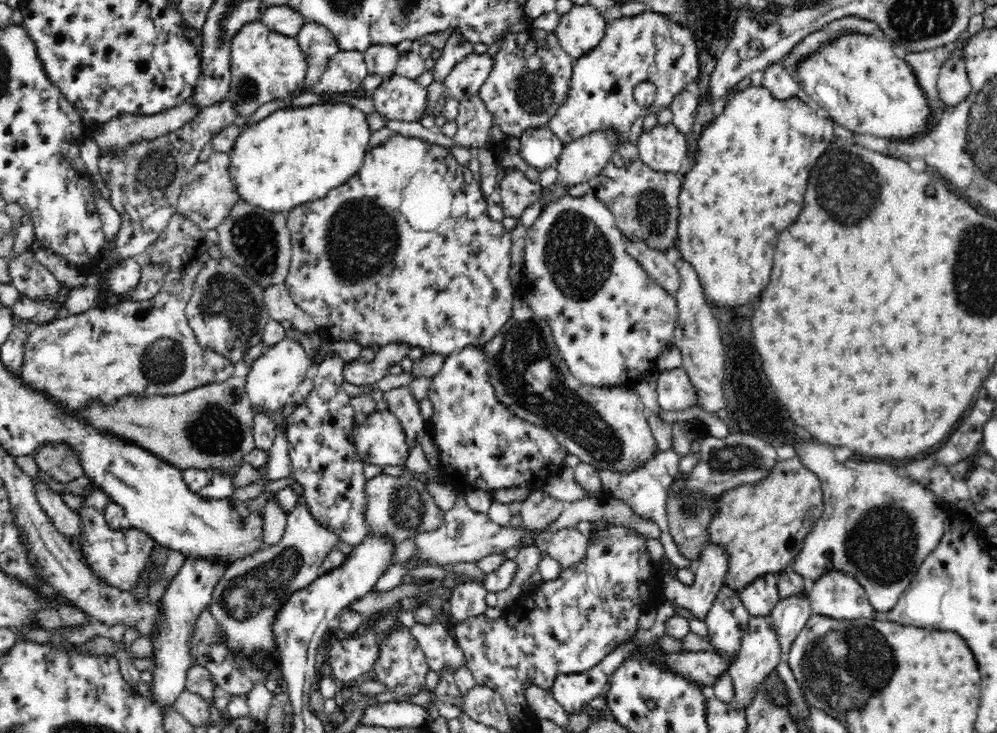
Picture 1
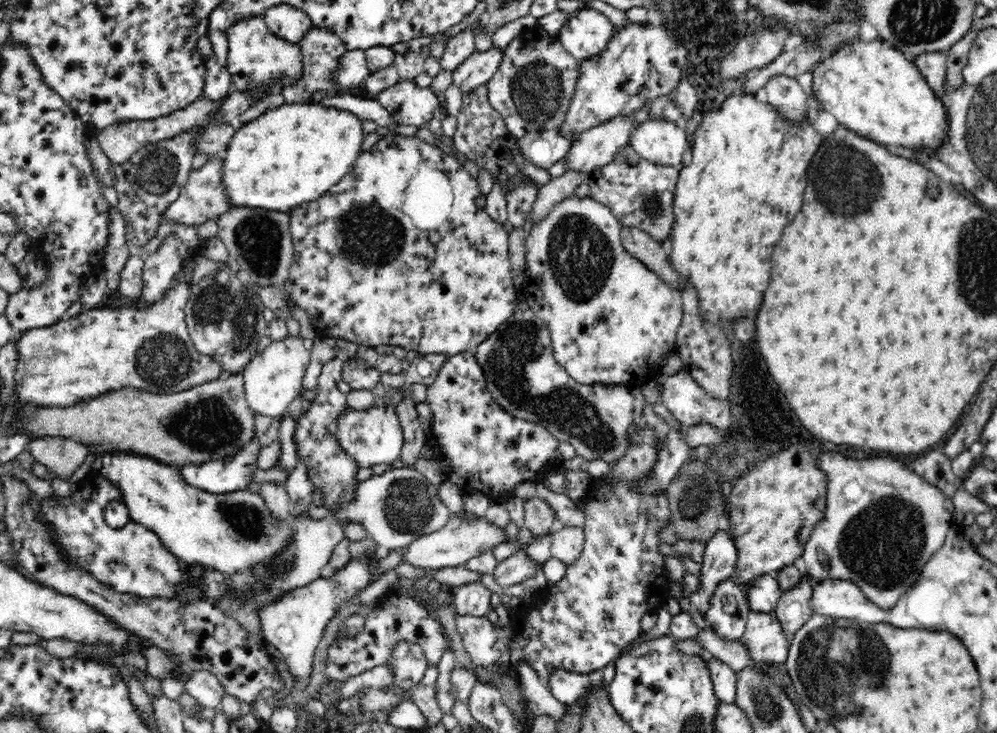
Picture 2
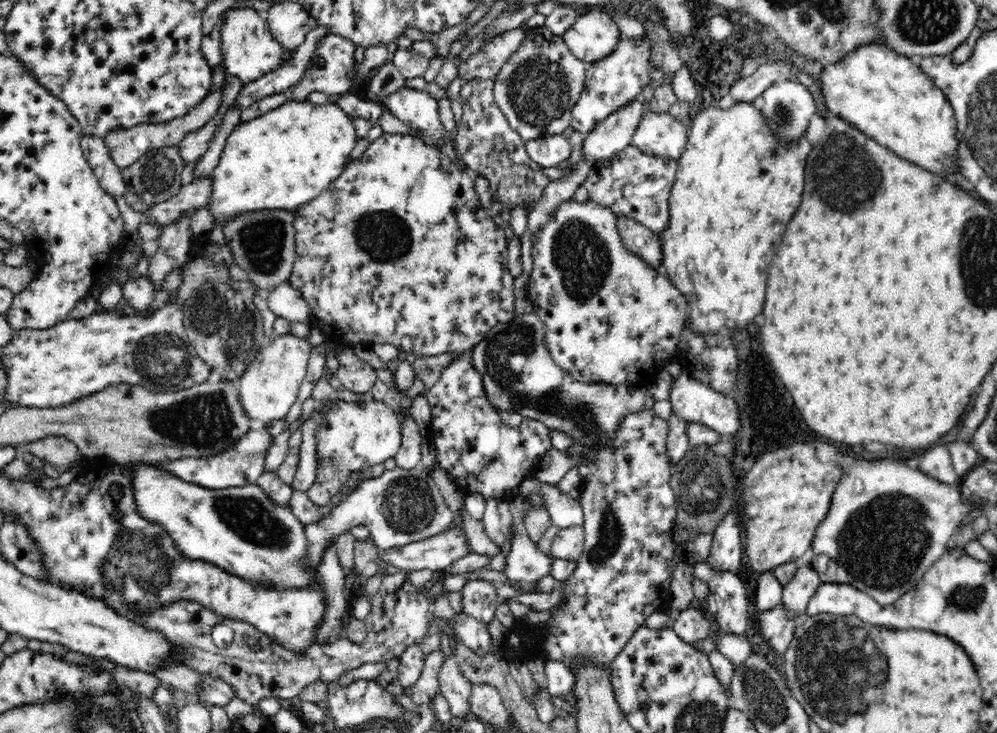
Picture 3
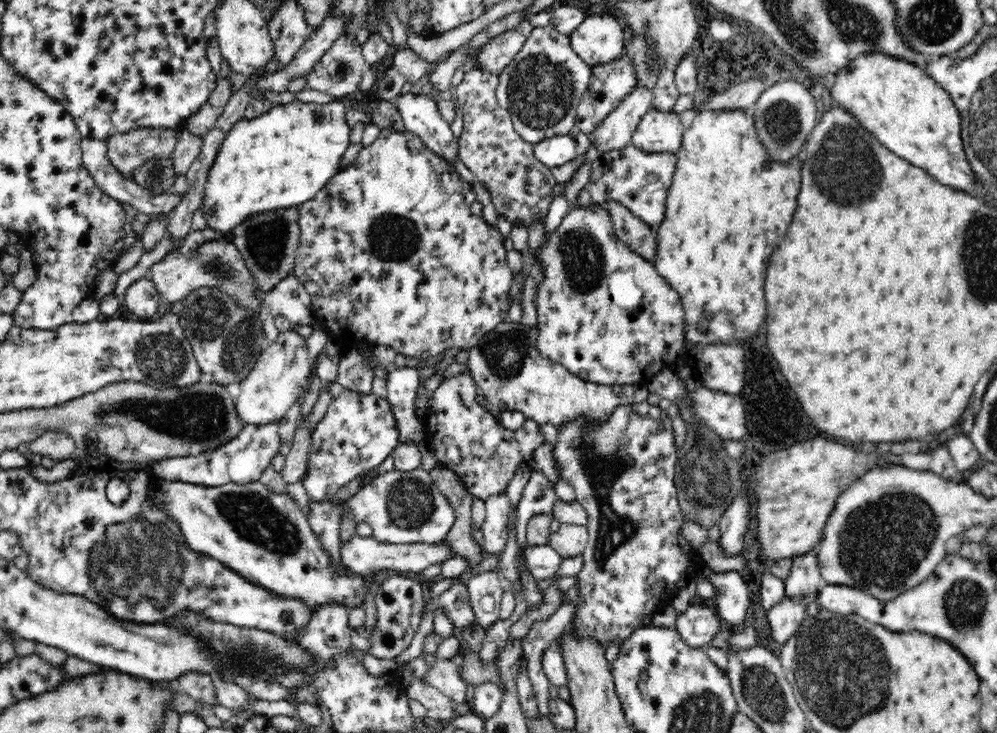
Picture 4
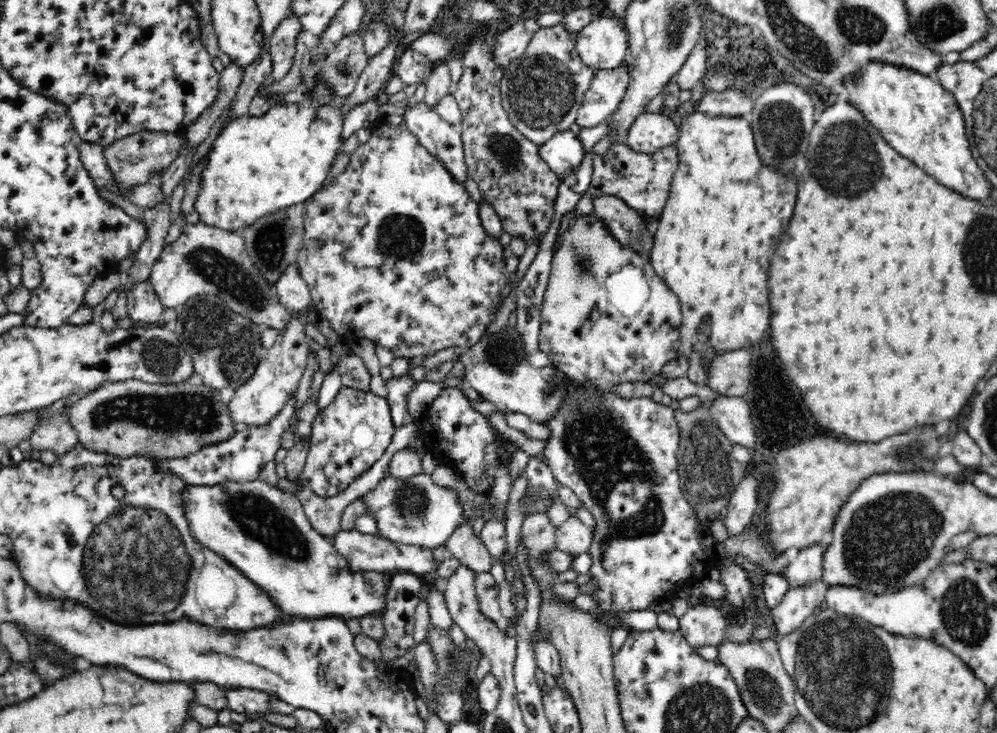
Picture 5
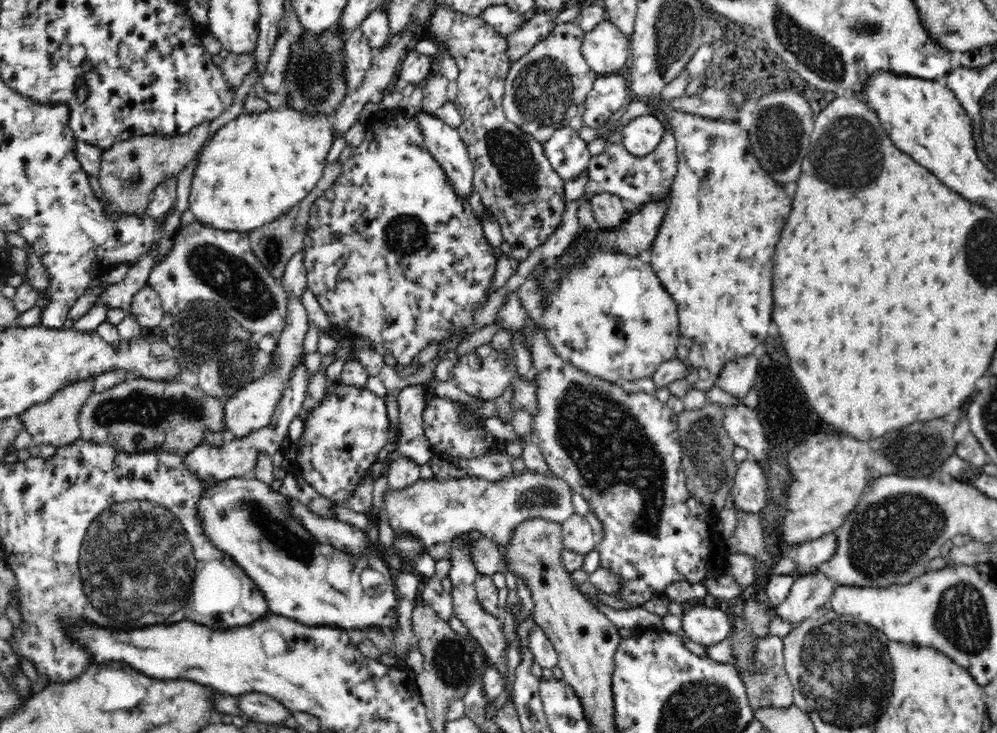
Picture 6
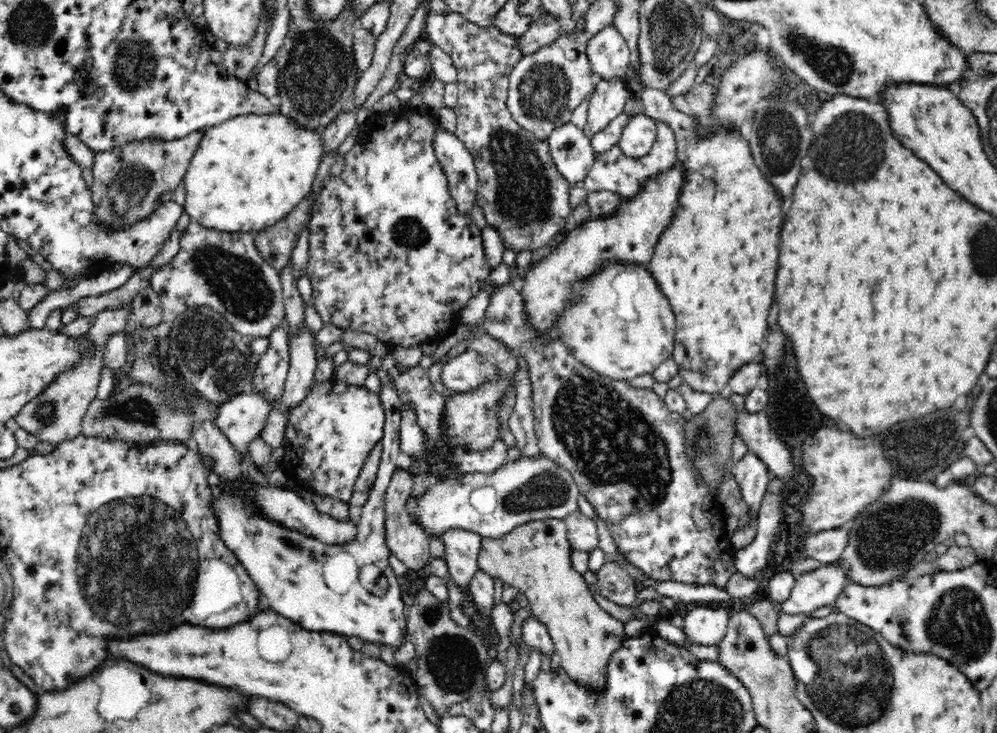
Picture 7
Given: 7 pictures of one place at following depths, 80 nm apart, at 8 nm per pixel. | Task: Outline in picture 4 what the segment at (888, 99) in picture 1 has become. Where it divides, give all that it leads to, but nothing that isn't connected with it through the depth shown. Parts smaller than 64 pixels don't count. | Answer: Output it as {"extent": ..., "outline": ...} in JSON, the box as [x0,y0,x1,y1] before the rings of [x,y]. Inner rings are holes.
{"extent":[830,52,978,192],"outline":[[[874,52],[873,55],[858,56],[850,71],[841,73],[834,78],[834,86],[830,89],[832,100],[847,112],[852,112],[864,128],[874,133],[876,139],[904,160],[912,162],[914,166],[926,170],[934,176],[940,184],[946,184],[962,192],[974,192],[978,188],[978,176],[972,170],[962,139],[961,113],[956,109],[950,94],[929,76],[924,69],[920,69],[909,62],[891,59],[889,56]]]}

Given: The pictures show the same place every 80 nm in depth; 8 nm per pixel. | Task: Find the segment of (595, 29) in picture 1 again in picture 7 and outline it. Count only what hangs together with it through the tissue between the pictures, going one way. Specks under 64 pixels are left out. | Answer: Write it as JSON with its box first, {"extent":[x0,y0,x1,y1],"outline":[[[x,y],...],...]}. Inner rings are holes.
{"extent":[586,25,631,80],"outline":[[[614,25],[589,37],[586,54],[596,79],[625,80],[631,74],[629,46]]]}

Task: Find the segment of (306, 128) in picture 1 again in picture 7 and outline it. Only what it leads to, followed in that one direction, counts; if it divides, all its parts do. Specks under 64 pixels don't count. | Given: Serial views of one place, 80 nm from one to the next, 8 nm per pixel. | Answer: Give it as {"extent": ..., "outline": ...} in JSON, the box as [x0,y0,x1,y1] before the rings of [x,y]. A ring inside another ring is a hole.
{"extent":[184,113,322,233],"outline":[[[280,113],[243,115],[204,130],[184,175],[184,211],[200,227],[254,233],[283,220],[309,196],[322,156],[318,130],[303,130]]]}

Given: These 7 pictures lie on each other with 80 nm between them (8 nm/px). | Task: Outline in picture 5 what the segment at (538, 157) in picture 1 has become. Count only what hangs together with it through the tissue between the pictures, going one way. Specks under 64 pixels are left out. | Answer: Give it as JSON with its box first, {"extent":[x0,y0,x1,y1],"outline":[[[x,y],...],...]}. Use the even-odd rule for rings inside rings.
{"extent":[539,129,586,179],"outline":[[[570,129],[554,133],[539,150],[542,159],[561,179],[578,170],[586,156],[584,144]]]}

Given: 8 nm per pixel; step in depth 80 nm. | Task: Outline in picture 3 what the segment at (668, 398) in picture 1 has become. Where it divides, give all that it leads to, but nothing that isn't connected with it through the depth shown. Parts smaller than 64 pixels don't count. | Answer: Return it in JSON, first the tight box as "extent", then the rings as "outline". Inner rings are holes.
{"extent":[669,371,740,438],"outline":[[[685,371],[675,378],[669,400],[672,410],[676,411],[678,416],[686,422],[699,422],[704,424],[708,430],[714,430],[727,438],[734,438],[734,435],[740,430],[740,410],[738,410],[734,397],[714,390],[692,378]]]}

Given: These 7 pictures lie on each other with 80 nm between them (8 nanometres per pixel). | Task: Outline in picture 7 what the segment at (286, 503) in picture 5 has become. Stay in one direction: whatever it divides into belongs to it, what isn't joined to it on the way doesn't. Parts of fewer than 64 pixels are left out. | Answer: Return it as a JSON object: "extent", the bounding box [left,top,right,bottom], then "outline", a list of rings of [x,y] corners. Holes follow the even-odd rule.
{"extent":[214,384,409,651],"outline":[[[381,384],[379,399],[385,412],[383,426],[383,452],[382,460],[377,470],[377,477],[368,491],[366,502],[361,506],[361,518],[357,530],[350,542],[342,544],[324,544],[322,541],[299,532],[292,532],[287,528],[278,526],[265,518],[255,514],[253,506],[243,500],[243,484],[240,490],[237,484],[216,484],[218,498],[214,502],[214,509],[220,515],[220,527],[222,527],[222,539],[226,547],[234,551],[236,557],[243,562],[248,575],[258,588],[261,598],[272,611],[285,616],[298,624],[306,631],[318,633],[330,633],[342,635],[344,638],[356,637],[363,643],[371,643],[378,646],[389,646],[395,651],[408,640],[407,613],[409,600],[405,597],[403,580],[397,577],[388,562],[389,550],[385,541],[385,496],[386,490],[392,480],[396,468],[406,468],[409,464],[409,456],[400,448],[400,425],[403,404],[400,402],[397,390]],[[362,566],[374,566],[380,574],[384,574],[388,588],[382,596],[372,594],[360,584],[360,568]]]}

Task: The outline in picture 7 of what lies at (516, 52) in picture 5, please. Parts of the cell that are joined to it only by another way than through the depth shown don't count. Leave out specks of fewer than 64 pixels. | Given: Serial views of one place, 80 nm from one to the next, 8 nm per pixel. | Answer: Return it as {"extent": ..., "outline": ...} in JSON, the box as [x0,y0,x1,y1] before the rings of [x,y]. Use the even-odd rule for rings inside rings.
{"extent":[518,12,561,55],"outline":[[[540,12],[528,32],[518,37],[518,43],[524,55],[531,55],[542,47],[553,46],[561,33],[560,25],[554,16],[547,12]]]}

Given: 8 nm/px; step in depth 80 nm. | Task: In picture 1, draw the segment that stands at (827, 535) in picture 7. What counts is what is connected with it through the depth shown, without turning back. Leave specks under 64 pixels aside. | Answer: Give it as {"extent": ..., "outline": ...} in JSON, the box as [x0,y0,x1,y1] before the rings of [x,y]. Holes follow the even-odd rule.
{"extent":[771,592,813,656],"outline":[[[805,592],[798,596],[781,598],[771,615],[780,645],[782,645],[782,652],[786,656],[794,640],[813,615],[809,597]]]}

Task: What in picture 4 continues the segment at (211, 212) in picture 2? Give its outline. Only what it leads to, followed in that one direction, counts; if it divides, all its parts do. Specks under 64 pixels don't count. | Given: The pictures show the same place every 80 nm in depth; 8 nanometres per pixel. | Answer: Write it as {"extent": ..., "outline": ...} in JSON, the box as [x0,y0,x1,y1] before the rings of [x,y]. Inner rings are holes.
{"extent":[81,139,182,216],"outline":[[[83,139],[81,141],[82,150],[82,162],[88,169],[90,176],[94,179],[96,186],[103,190],[110,198],[119,200],[121,203],[127,202],[130,206],[134,206],[139,213],[144,213],[147,216],[152,214],[167,214],[175,209],[175,206],[179,203],[182,195],[177,193],[154,193],[150,191],[148,186],[140,185],[140,183],[124,179],[121,174],[111,165],[107,156],[107,145],[104,141],[98,141],[95,139]]]}

